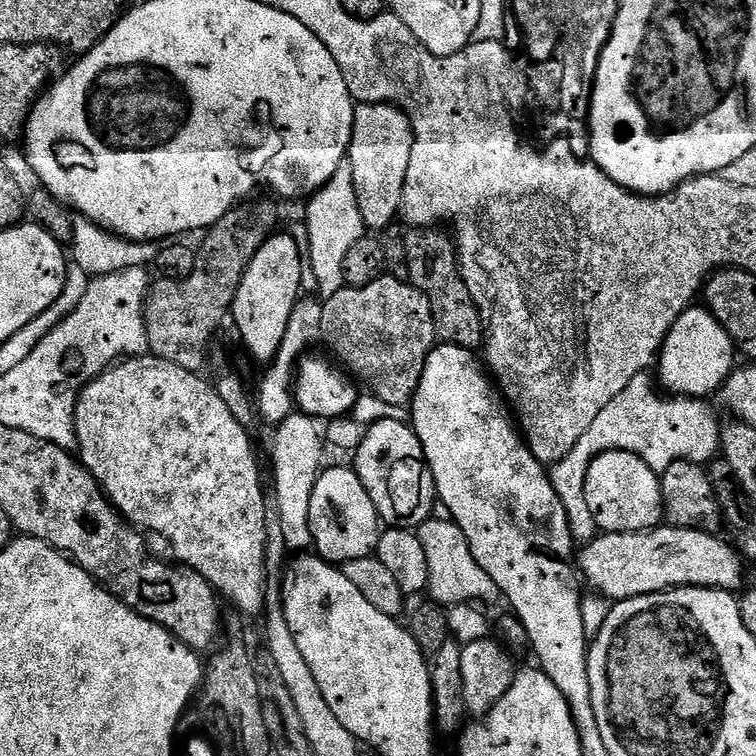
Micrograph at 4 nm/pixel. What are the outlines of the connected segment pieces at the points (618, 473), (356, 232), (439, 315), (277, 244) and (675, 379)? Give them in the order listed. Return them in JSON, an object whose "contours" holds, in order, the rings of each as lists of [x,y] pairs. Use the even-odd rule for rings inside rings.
{"contours":[[[[607,452],[594,458],[594,462],[586,474],[584,494],[586,506],[590,508],[590,514],[594,518],[597,529],[604,534],[610,532],[648,532],[651,528],[661,527],[662,521],[665,519],[659,475],[653,468],[646,466],[646,462],[642,462],[642,458],[638,458],[638,454]]],[[[341,166],[334,174],[334,178],[330,178],[328,185],[315,193],[307,201],[307,204],[306,225],[309,234],[309,250],[306,253],[306,259],[314,270],[315,291],[320,291],[321,297],[327,298],[338,294],[338,290],[345,288],[343,263],[346,254],[350,254],[354,242],[365,239],[366,236],[362,212],[358,210],[358,200],[352,181],[352,169]]],[[[416,230],[409,240],[403,241],[406,264],[408,260],[407,279],[432,304],[432,317],[436,323],[436,335],[443,343],[462,346],[473,350],[481,347],[484,339],[484,322],[476,308],[474,298],[468,292],[463,278],[460,277],[460,261],[451,235],[443,236],[440,230]]],[[[290,234],[280,235],[269,236],[258,254],[254,254],[250,266],[244,271],[230,313],[231,323],[236,323],[249,354],[264,362],[271,362],[278,354],[286,328],[292,322],[292,312],[302,296],[302,262],[305,257]]],[[[693,306],[680,315],[664,339],[658,357],[658,380],[663,387],[665,384],[672,391],[669,393],[673,397],[708,398],[711,392],[719,393],[723,389],[724,381],[734,371],[735,360],[738,360],[738,352],[730,334],[726,334],[724,327],[712,317],[707,307]]]]}

